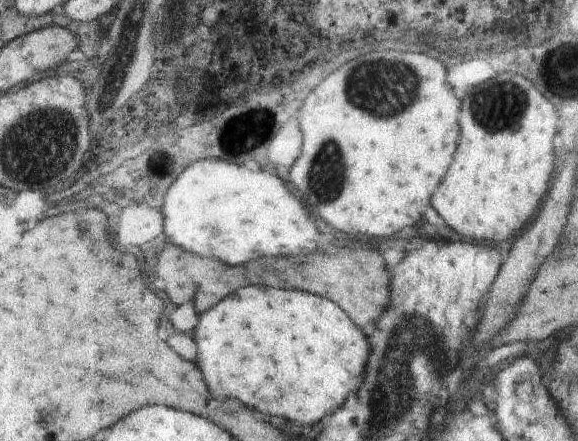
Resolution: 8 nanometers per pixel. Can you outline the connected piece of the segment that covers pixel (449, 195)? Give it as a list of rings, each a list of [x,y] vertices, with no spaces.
[[[500,73],[496,75],[494,79],[490,81],[484,81],[482,85],[478,87],[472,87],[466,95],[466,99],[462,101],[462,111],[460,111],[460,143],[458,143],[458,151],[454,155],[454,163],[450,165],[450,171],[446,173],[446,179],[442,179],[436,195],[432,197],[432,207],[438,211],[438,215],[454,229],[458,231],[460,235],[468,237],[468,239],[480,239],[480,241],[488,241],[488,243],[500,243],[500,241],[506,241],[510,237],[514,237],[526,223],[528,219],[536,213],[536,209],[540,207],[546,191],[548,191],[548,181],[554,173],[554,145],[552,145],[552,139],[556,135],[556,119],[558,119],[558,113],[554,109],[554,105],[550,101],[546,101],[538,89],[524,77],[520,75],[512,75],[512,73]]]

